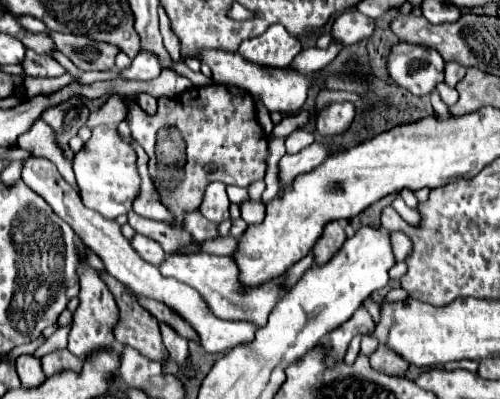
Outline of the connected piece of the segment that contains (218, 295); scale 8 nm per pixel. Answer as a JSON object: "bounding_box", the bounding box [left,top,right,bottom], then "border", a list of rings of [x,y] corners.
{"bounding_box":[159,253,287,327],"border":[[[209,253],[167,255],[167,259],[161,263],[159,269],[161,269],[163,275],[175,277],[175,279],[183,281],[185,285],[197,289],[199,295],[203,295],[203,299],[207,299],[207,303],[211,303],[211,311],[217,317],[233,321],[246,320],[259,325],[259,327],[263,327],[267,323],[269,311],[275,307],[275,303],[287,291],[283,287],[283,277],[269,279],[263,285],[257,285],[257,287],[245,287],[239,281],[239,267],[235,265],[235,259],[217,257],[217,255],[209,255]]]}

